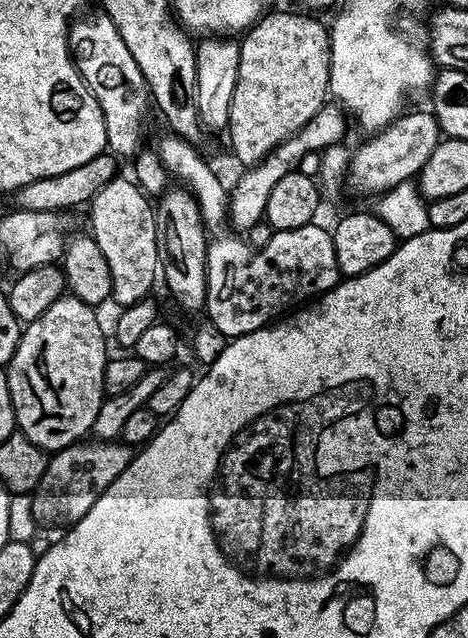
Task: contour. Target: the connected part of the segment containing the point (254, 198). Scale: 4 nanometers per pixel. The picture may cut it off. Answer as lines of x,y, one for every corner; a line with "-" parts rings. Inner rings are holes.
327,103
319,110
312,121
308,121
304,128
297,131
290,138
286,138
276,149
272,150
253,167
245,168
237,179
234,187
231,186
228,203
229,224
240,233
244,233
252,225
261,222
266,213
268,196
273,186
281,177
297,170
302,156
308,152
322,152
327,147
337,146
346,131
347,118
342,109
335,104

